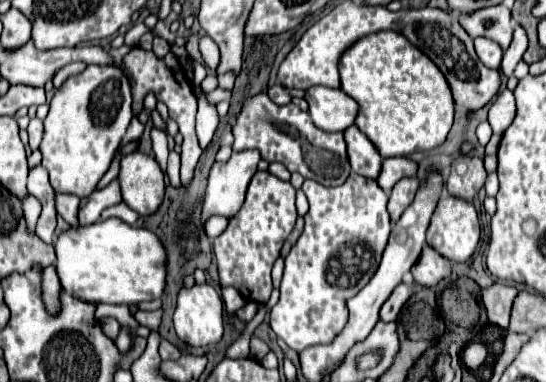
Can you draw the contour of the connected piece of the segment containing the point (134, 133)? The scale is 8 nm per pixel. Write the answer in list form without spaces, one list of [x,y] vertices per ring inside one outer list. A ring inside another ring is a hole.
[[[137,117],[132,118],[134,122],[131,125],[131,122],[127,128],[126,134],[123,138],[122,145],[126,145],[131,142],[132,139],[139,139],[144,132],[144,125],[138,121]]]

